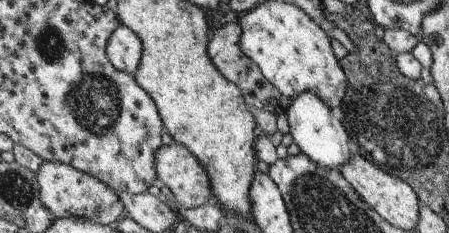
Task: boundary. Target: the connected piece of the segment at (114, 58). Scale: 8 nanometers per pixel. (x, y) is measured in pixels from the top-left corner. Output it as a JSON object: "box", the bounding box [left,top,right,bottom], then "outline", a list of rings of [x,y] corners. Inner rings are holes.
{"box":[105,24,141,75],"outline":[[[119,24],[107,39],[105,54],[118,71],[134,75],[141,56],[141,41],[128,27]]]}

